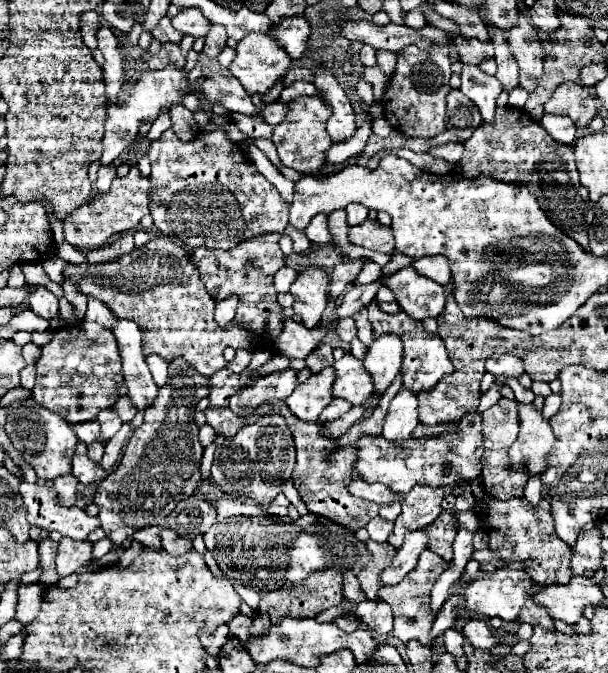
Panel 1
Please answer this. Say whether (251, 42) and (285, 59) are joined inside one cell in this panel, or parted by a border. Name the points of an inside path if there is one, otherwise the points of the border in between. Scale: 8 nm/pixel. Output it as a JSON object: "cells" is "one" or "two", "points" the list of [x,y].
{"cells":"one","points":[[267,52]]}

